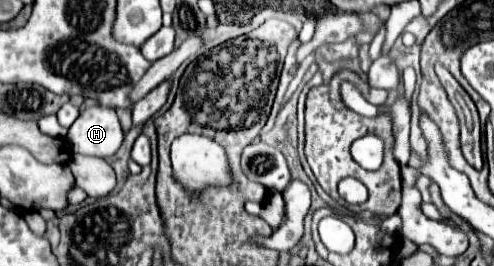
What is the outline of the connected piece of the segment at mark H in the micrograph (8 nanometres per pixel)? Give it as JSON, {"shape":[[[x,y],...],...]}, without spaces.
{"shape":[[[89,107],[69,127],[67,141],[75,153],[109,159],[123,143],[123,129],[113,109]]]}

